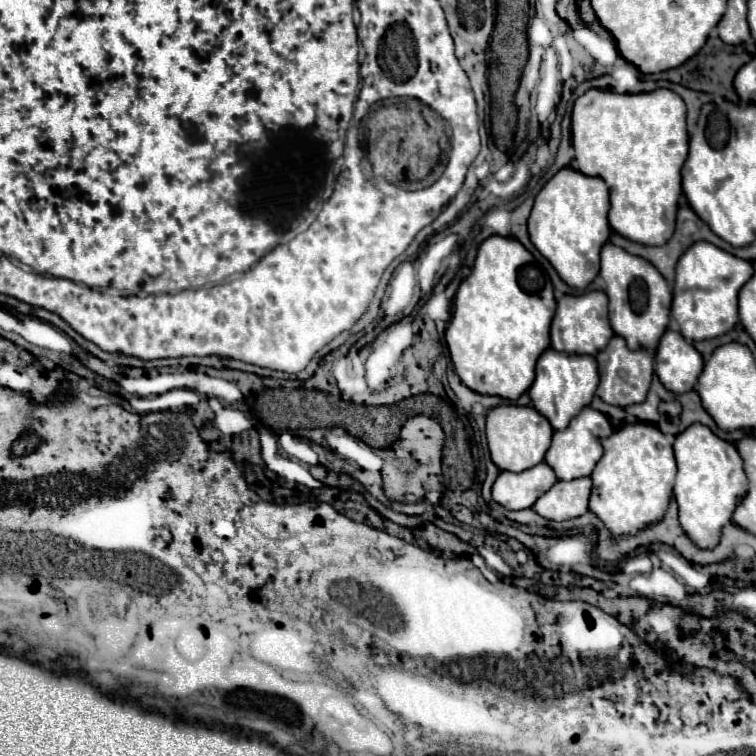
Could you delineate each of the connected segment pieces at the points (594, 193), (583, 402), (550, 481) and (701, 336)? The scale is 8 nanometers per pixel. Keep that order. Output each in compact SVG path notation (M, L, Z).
M571 168L559 170L535 198L529 216L531 242L551 262L561 280L575 290L585 290L599 274L599 254L611 234L607 212L607 184L601 178L591 178Z
M549 348L541 354L537 362L537 376L533 386L529 388L529 396L533 408L541 416L547 416L553 430L559 430L559 428L567 428L571 416L577 416L585 406L591 404L597 384L599 384L599 372L593 356L571 356Z
M545 462L519 474L501 472L493 484L493 500L507 510L525 510L531 508L555 482L557 476Z
M693 244L677 264L677 276L673 284L673 308L671 316L677 320L681 334L689 342L711 340L729 332L739 322L737 294L739 288L751 278L753 264L741 260L713 244Z

